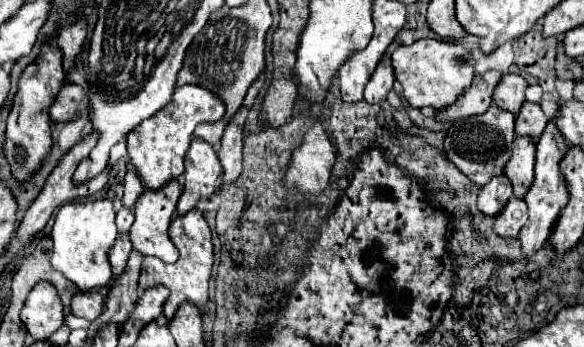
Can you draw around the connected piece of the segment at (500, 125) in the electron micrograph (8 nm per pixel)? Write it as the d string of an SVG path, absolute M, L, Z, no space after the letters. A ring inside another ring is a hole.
M490 105L482 115L458 119L450 125L444 139L444 153L450 163L454 163L470 181L476 185L486 185L492 177L500 175L510 159L510 145L514 139L514 113Z

